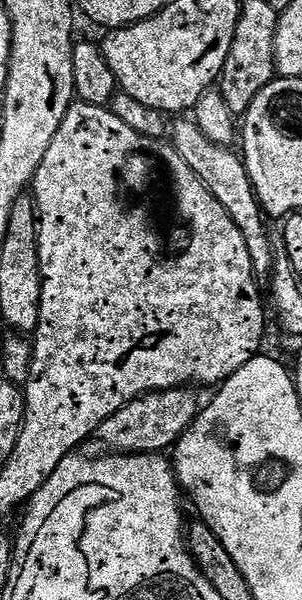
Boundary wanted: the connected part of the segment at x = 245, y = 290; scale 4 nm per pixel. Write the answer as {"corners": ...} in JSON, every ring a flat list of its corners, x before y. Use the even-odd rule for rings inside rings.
{"corners":[[72,103,65,114,59,129,49,142,41,162,36,166,33,181,35,196,33,203,37,213,37,247,39,249,39,272,47,272,40,283,41,296,39,304,51,304,51,300,103,300,103,392,89,392,89,396,103,396,103,404,99,398,85,398,85,400,69,400,69,402,85,402,79,404,79,412,75,406,67,410,67,404,61,402,65,392,55,392,55,388,71,388,73,384,55,384,55,360,31,360,31,366,27,369,25,377,25,403,23,406,23,426,35,428,35,434,51,436,61,442,61,454,72,455,75,448,87,435,89,437,96,431,100,424,119,408,124,408,127,401,134,400,148,392,161,392,165,388,182,388,184,386,196,386,195,384,218,385,236,372,245,362,249,362,253,354,260,351,259,343,263,340,263,312,259,309,259,288,255,268,249,258,249,246,245,246,245,238,241,230,229,218,225,206,213,198,211,191,185,166,185,162,175,152,174,148,164,147,163,152,163,197,159,204,151,204,151,148,153,142,148,136,137,134,133,126,125,126,121,118,113,115,110,107,97,104],[111,214,115,214,119,220,111,220],[71,276,71,284,63,284]]}

